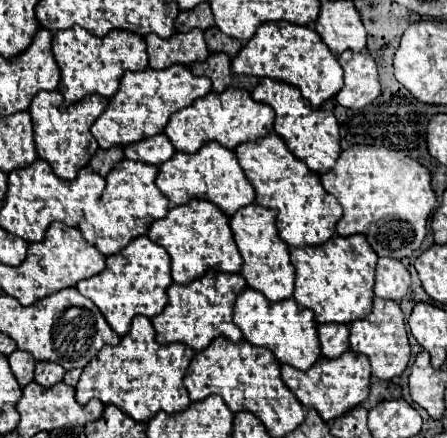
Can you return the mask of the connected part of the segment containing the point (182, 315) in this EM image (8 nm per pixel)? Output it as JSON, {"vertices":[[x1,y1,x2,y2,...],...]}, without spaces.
{"vertices":[[209,271,203,277,193,279,187,285,173,283,167,289,167,305,165,309,151,319,157,331,157,343,185,343,193,351,201,351,215,337,227,337,231,341,243,339,241,329,233,323,233,303,237,295,247,287,245,279,239,273,221,273]]}

